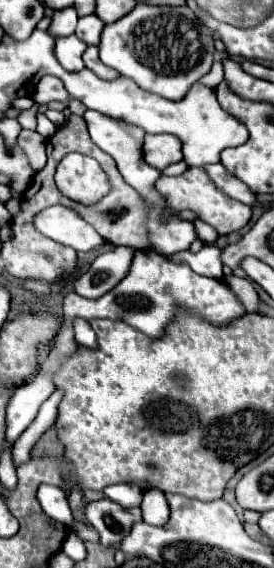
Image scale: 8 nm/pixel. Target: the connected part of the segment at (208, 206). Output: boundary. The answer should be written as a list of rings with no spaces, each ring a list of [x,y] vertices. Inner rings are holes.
[[[187,168],[181,176],[175,176],[175,178],[169,178],[169,176],[161,176],[157,182],[155,182],[155,188],[161,196],[165,196],[165,200],[177,210],[193,210],[199,214],[199,218],[207,224],[211,224],[219,234],[229,234],[229,232],[235,232],[239,228],[243,228],[249,218],[251,218],[251,208],[241,204],[241,202],[235,202],[223,194],[219,194],[219,190],[215,190],[215,186],[211,186],[207,174],[203,174],[201,168]]]

